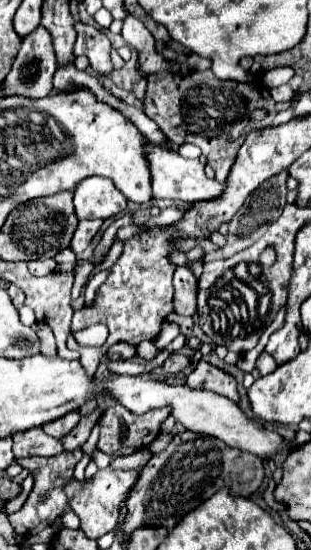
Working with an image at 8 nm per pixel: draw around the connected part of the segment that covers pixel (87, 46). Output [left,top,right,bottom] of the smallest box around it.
[74,22,112,74]

